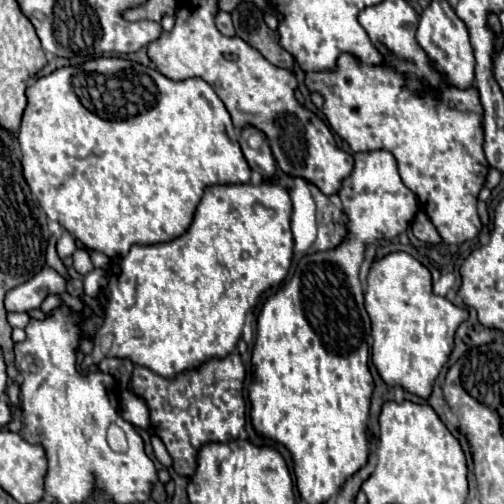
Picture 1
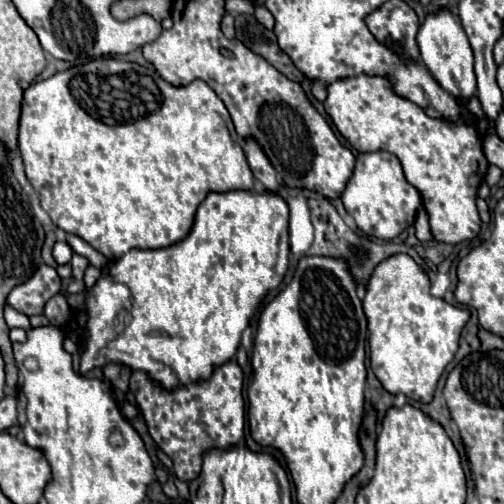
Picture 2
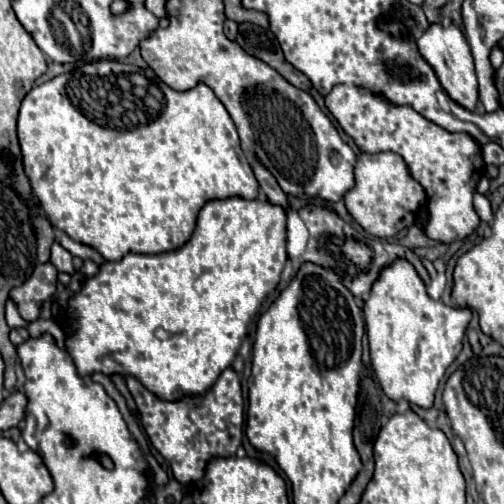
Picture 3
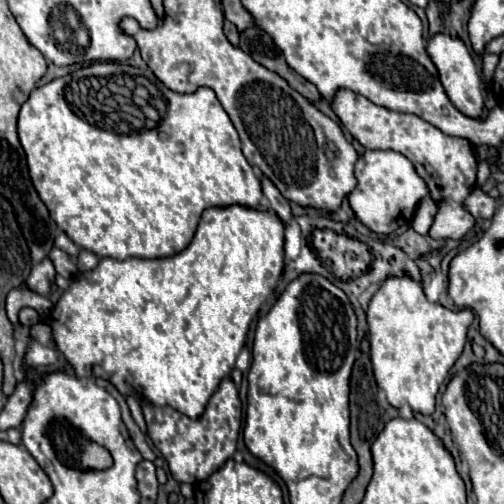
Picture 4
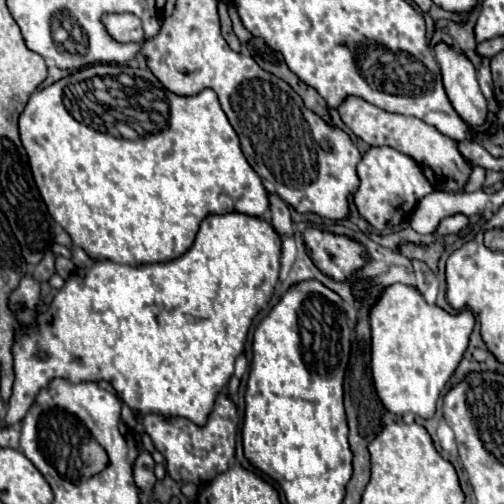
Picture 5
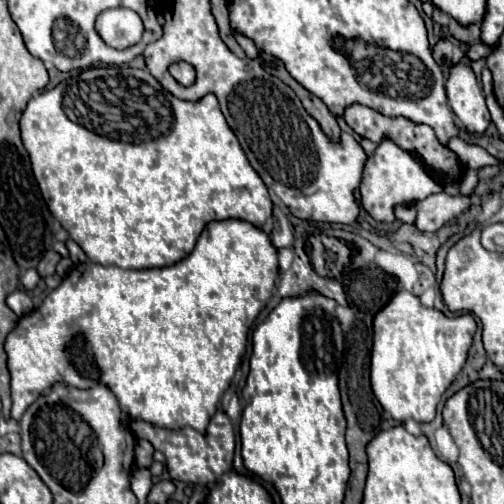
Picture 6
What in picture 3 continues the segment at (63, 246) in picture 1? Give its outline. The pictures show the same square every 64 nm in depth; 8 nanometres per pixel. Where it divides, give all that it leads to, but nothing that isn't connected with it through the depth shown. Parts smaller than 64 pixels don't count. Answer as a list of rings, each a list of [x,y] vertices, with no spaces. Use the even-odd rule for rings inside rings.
[[[58,242],[52,244],[52,256],[50,256],[50,262],[60,270],[60,272],[66,272],[66,274],[74,274],[74,266],[72,266],[72,256],[68,250],[64,250]]]

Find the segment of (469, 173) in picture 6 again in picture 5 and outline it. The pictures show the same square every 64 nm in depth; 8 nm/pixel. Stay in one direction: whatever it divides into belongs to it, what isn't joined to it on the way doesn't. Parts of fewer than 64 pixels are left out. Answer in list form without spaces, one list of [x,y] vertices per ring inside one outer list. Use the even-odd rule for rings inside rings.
[[[475,166],[472,169],[469,181],[464,187],[465,192],[473,192],[483,187],[485,181],[486,170],[480,166]]]

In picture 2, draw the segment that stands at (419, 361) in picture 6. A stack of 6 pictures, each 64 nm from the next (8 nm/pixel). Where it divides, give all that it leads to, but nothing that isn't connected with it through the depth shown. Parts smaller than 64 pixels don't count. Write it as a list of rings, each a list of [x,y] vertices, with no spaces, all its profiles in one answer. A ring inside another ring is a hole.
[[[396,254],[376,266],[366,288],[364,314],[370,334],[370,366],[376,378],[390,394],[404,394],[428,404],[444,368],[458,352],[460,332],[470,310],[434,298],[424,270],[408,254]]]

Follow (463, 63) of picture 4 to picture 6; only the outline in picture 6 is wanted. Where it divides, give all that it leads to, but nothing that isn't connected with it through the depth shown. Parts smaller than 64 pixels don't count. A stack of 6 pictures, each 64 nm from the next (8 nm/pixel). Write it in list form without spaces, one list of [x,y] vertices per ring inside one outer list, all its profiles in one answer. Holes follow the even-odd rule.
[[[452,64],[448,72],[450,76],[446,80],[446,94],[452,112],[470,134],[484,136],[490,124],[490,112],[474,72],[466,64]]]

